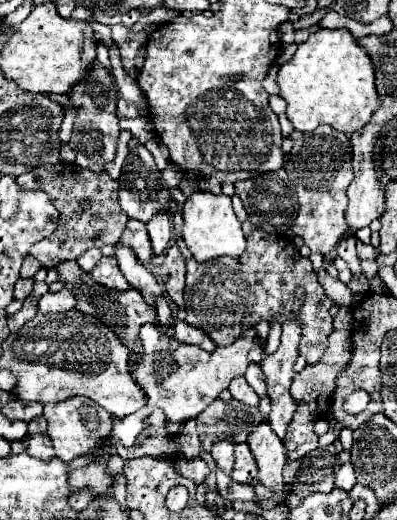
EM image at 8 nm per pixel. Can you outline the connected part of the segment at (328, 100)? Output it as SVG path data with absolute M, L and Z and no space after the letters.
M346 28L338 30L318 30L304 44L298 44L296 54L290 62L282 64L276 76L280 96L286 100L286 116L298 132L312 132L320 124L328 124L344 134L354 134L360 130L380 106L378 92L374 86L374 66L370 56L362 46L356 44L354 36Z

